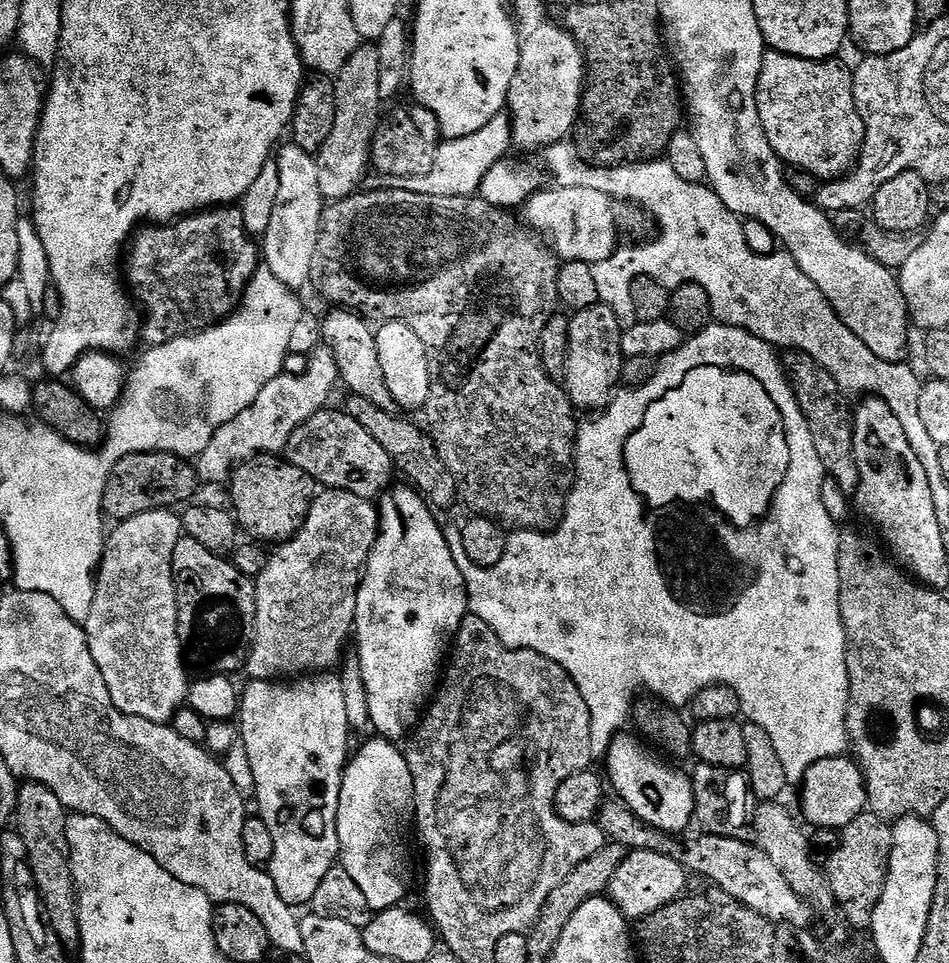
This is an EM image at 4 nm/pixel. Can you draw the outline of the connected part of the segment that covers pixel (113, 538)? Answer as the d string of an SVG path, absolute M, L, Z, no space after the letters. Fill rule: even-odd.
M163 508L119 521L115 527L107 533L104 542L104 557L96 573L94 606L90 606L90 618L82 627L88 635L90 654L94 654L94 662L98 662L102 678L106 678L106 690L110 690L114 706L122 714L166 724L185 707L190 683L190 676L184 673L186 652L178 630L176 575L172 565L174 546L178 546L184 535L184 525L175 511Z

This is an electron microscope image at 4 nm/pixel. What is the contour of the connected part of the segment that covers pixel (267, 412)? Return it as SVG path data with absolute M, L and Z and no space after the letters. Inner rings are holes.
M327 346L319 347L314 350L311 349L306 374L275 376L273 380L266 382L262 394L258 394L258 398L254 402L250 402L250 406L246 406L246 410L242 410L242 414L238 414L238 418L230 418L230 422L223 424L214 434L214 438L210 438L210 446L206 446L206 450L202 450L202 454L195 457L194 460L196 473L200 475L203 483L223 485L240 464L253 460L255 456L283 453L288 447L294 430L298 430L298 426L302 426L302 422L306 422L314 414L325 411L327 404L324 403L331 398L336 384L338 388L340 370L335 352Z

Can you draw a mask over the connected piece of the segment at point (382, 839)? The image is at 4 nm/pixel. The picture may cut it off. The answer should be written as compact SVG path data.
M368 740L360 749L355 749L354 755L349 759L345 769L344 777L342 778L342 790L338 798L338 822L336 829L338 830L338 842L340 843L340 854L338 857L339 863L346 870L346 874L350 874L350 878L354 878L354 882L358 882L359 888L362 889L362 894L366 898L366 902L372 907L373 913L385 912L388 908L394 908L405 903L404 895L408 892L408 856L403 852L404 848L404 828L400 823L404 819L411 817L414 812L414 782L410 774L410 766L408 765L407 755L403 751L400 752L388 740Z

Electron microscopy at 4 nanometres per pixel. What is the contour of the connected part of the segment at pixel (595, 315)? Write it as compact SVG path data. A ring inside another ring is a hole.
M598 303L575 313L568 325L570 354L562 377L562 387L568 393L573 408L581 413L595 413L607 408L622 384L626 359L622 348L622 322L614 310L610 310L610 306Z

